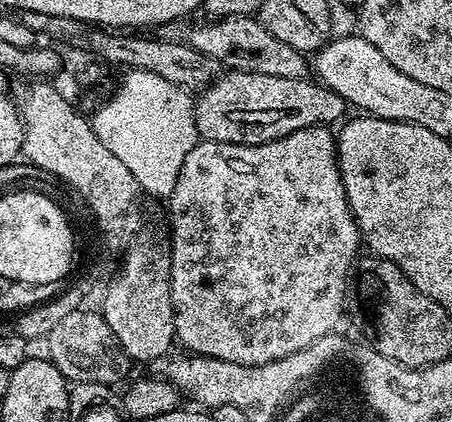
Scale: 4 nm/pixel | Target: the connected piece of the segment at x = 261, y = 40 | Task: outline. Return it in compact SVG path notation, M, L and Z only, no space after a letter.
M236 17L211 20L195 27L188 45L201 51L212 62L227 70L244 70L257 72L261 76L285 76L286 78L307 78L309 74L308 59L297 48L289 48L282 40L277 40L269 28L265 28L258 17Z

